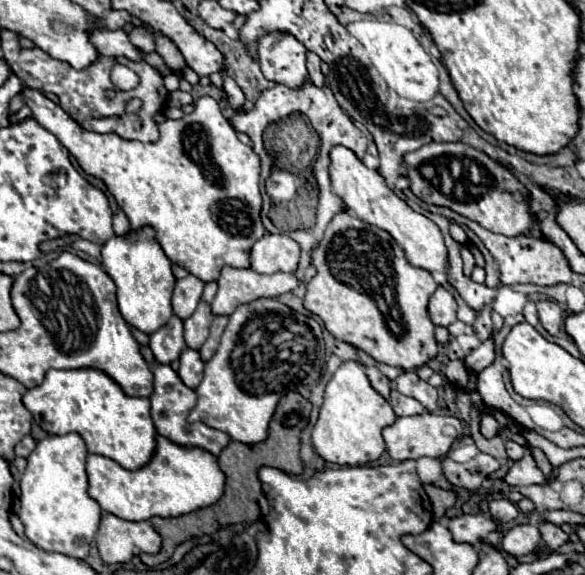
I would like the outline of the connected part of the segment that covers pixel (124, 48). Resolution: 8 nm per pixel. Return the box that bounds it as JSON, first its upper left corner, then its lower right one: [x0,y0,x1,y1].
[89,29,141,61]

